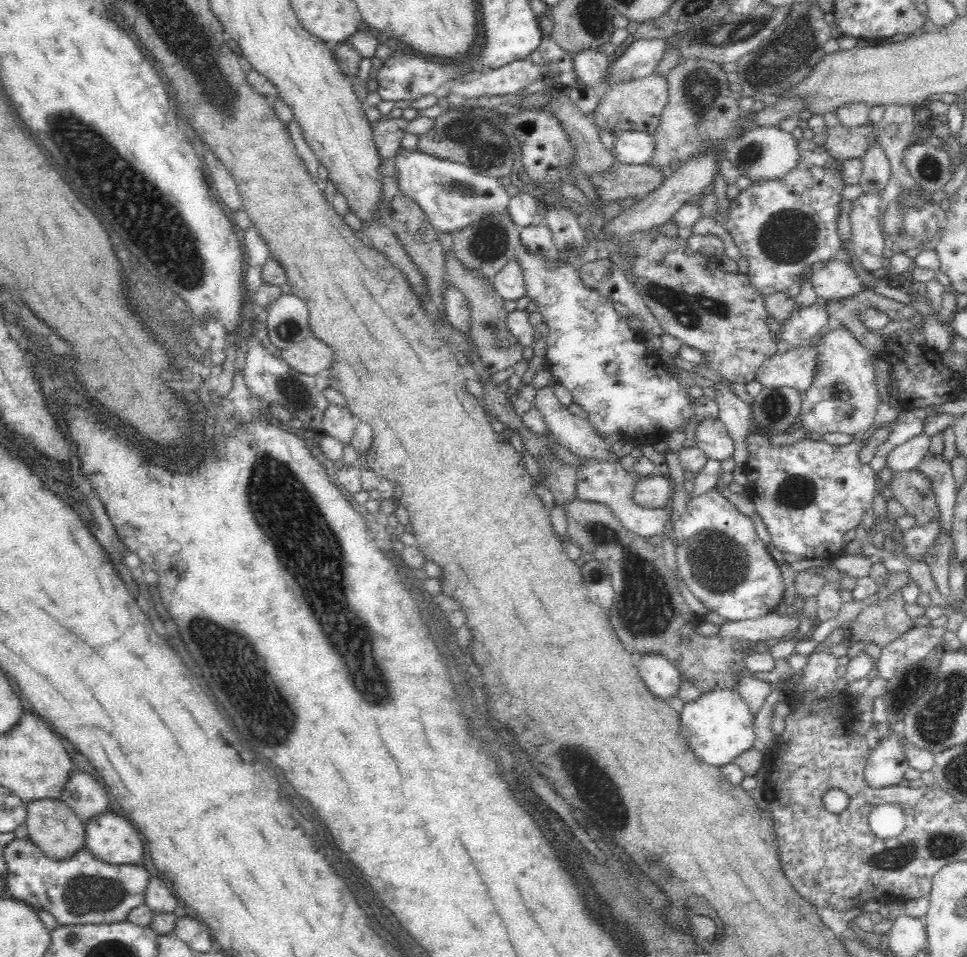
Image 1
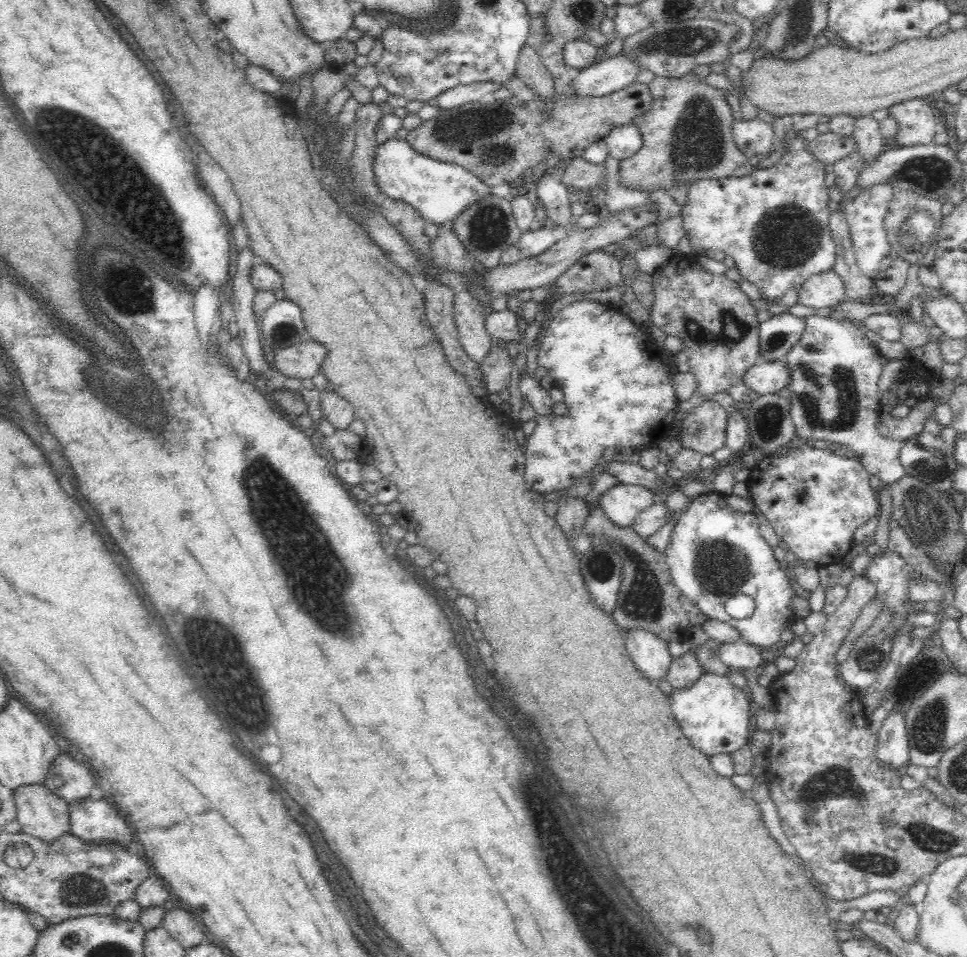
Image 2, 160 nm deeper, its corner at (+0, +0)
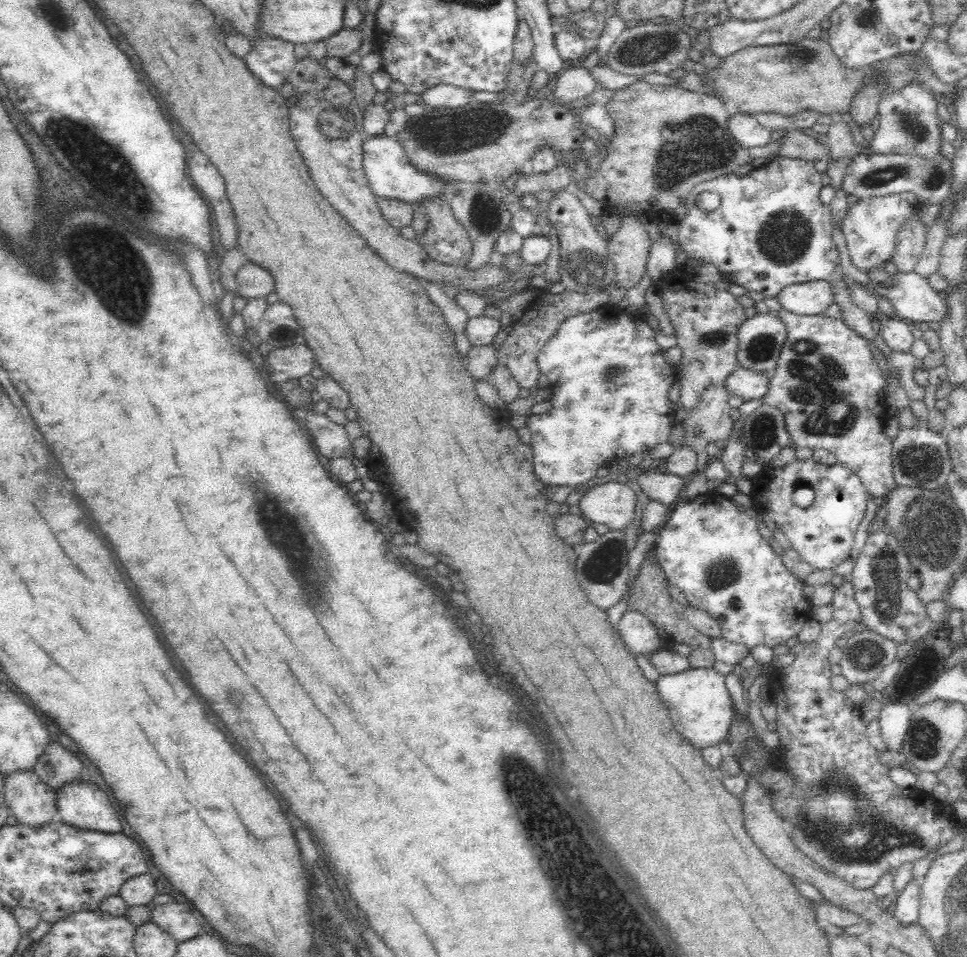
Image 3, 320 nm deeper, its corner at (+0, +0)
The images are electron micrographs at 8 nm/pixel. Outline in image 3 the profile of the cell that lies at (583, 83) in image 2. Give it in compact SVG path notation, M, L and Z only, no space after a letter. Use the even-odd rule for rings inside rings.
M570 68L558 74L543 93L558 103L572 105L591 98L596 91L596 82L587 68Z

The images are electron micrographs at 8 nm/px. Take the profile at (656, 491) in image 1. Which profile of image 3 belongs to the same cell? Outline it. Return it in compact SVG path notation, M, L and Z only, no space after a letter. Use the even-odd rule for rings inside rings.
M625 481L595 485L578 500L580 515L590 524L606 524L611 530L627 530L636 512L636 494Z

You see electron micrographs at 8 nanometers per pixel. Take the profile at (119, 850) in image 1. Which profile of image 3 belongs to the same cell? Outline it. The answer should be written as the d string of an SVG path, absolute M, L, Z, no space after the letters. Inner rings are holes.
M78 780L55 790L58 819L76 828L118 833L120 817L98 785Z

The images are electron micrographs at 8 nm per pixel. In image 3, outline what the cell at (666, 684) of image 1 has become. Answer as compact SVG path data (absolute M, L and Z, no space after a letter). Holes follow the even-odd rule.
M626 608L616 629L632 654L638 652L646 657L664 646L658 629L647 616L637 610Z

